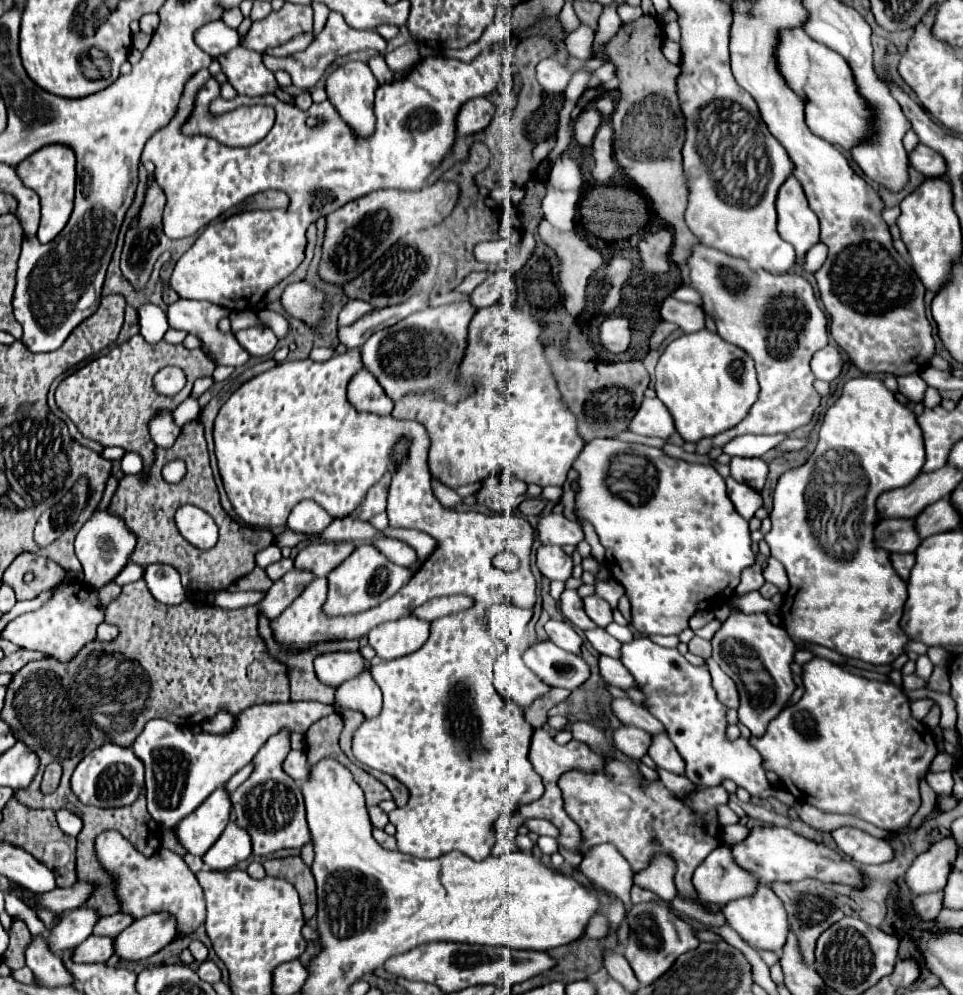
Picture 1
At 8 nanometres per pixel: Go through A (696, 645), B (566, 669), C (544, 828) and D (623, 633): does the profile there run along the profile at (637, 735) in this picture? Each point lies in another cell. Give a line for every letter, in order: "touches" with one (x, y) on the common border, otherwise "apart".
A: apart
B: apart
C: apart
D: apart

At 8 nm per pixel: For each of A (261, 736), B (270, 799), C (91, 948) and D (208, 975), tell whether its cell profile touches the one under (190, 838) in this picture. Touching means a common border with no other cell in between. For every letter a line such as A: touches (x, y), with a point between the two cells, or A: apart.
A: touches (199, 804)
B: touches (231, 801)
C: apart
D: apart

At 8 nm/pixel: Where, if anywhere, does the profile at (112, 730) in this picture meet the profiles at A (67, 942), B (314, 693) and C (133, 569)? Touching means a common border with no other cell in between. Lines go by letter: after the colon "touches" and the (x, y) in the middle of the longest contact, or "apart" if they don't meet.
A: touches (94, 909)
B: touches (288, 676)
C: touches (132, 582)

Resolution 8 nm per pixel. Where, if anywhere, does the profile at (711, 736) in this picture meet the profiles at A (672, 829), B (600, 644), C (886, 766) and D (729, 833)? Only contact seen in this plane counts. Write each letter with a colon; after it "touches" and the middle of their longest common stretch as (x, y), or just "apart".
A: touches (708, 785)
B: touches (620, 652)
C: touches (759, 753)
D: apart

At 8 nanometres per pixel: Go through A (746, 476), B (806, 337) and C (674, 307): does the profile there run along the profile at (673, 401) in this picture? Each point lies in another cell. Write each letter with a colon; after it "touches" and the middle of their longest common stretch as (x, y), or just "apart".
A: apart
B: touches (756, 378)
C: touches (695, 331)

